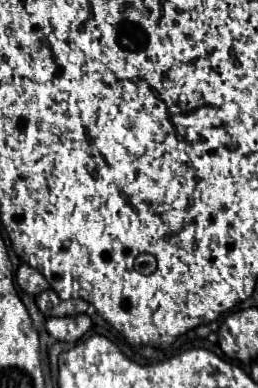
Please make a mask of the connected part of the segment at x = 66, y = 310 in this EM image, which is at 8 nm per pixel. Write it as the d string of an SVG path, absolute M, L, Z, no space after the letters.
M47 289L37 297L37 307L45 317L65 317L65 315L77 315L81 311L85 313L89 303L87 301L81 303L81 299L63 301L57 297L57 293L53 289Z

